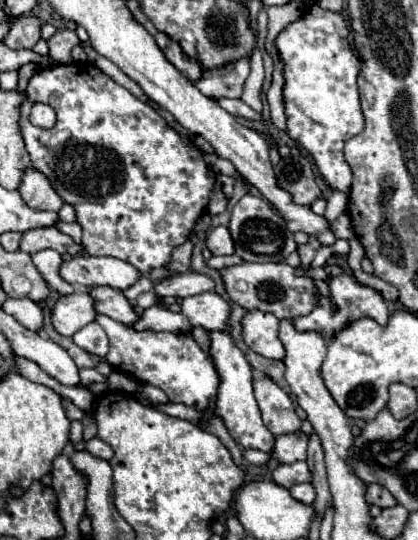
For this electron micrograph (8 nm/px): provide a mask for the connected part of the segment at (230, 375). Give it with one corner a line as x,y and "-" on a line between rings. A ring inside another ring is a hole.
209,331
209,353
215,361
221,385
219,385
219,393
217,393
217,401
215,401
215,415
219,419
223,419
229,435
243,447
243,449
259,449
269,453
273,447
275,437
271,435
271,431
263,425
261,421
261,413
253,395
253,377
251,377
251,365
245,359
245,353
235,345
233,337
229,335
229,331

